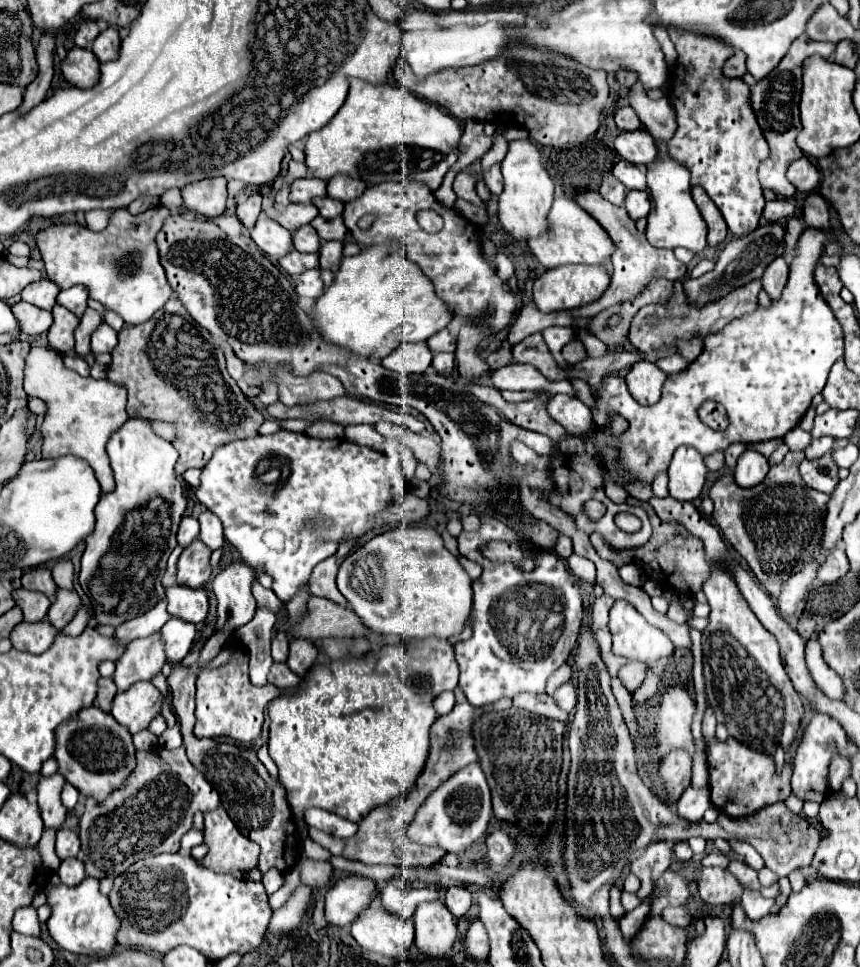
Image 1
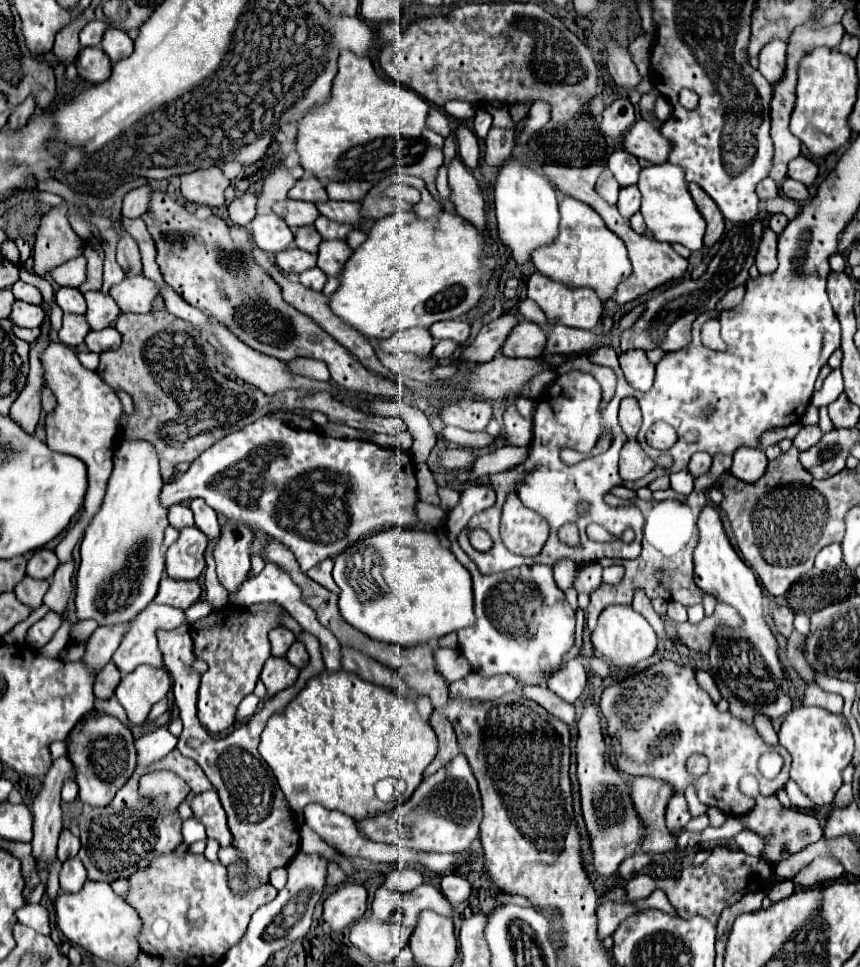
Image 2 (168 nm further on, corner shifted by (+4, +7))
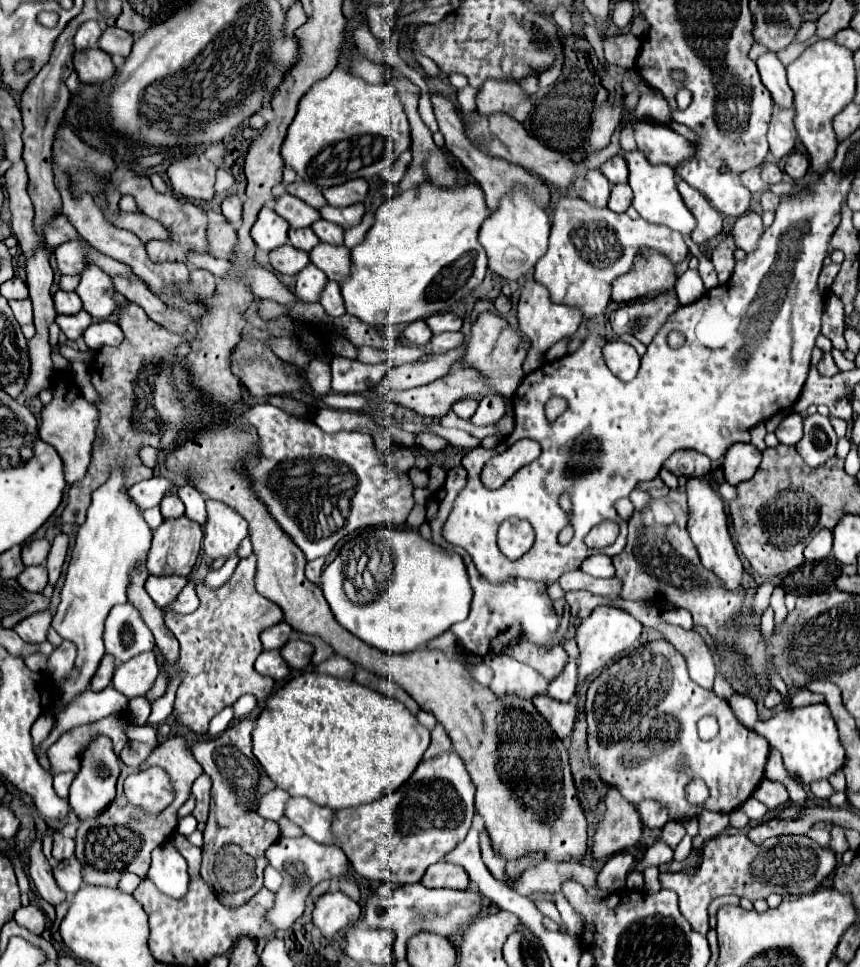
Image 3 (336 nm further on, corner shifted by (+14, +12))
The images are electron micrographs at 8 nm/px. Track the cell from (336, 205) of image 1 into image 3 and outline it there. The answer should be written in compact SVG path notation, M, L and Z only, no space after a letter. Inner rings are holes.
M356 203L356 205L348 205L348 207L332 207L332 205L324 205L320 211L320 217L330 221L330 223L336 223L344 229L352 227L352 225L358 225L362 215L364 215L364 205L362 203Z

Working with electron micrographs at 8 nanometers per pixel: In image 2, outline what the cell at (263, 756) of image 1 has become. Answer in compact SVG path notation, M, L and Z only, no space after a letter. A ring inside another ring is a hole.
M270 656L262 668L260 680L264 682L266 690L268 690L268 698L272 698L276 692L292 686L298 678L298 668L294 668L284 656L282 658L274 658Z

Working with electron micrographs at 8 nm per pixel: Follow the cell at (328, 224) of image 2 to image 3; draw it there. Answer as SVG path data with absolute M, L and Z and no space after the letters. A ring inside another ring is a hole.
M318 219L316 223L312 223L312 231L320 237L320 241L324 243L332 243L332 245L342 245L342 235L344 229L340 225L328 223L324 219Z

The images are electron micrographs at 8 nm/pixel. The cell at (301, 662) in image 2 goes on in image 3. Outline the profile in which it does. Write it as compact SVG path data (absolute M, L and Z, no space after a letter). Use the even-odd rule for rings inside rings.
M290 639L282 649L282 657L284 661L292 667L292 669L304 669L310 665L310 657L312 657L314 647L310 643L304 643L300 639Z

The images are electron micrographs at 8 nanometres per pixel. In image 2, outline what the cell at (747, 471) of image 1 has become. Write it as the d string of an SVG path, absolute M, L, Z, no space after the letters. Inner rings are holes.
M738 448L734 452L734 462L730 472L744 482L756 482L766 472L768 458L758 448Z

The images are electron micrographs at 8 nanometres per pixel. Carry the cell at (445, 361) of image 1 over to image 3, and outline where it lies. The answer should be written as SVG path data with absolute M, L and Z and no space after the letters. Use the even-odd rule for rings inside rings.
M460 331L456 333L440 333L440 335L434 335L430 339L430 351L432 353L446 353L448 349L454 349L456 345L460 345L464 341L464 335Z

